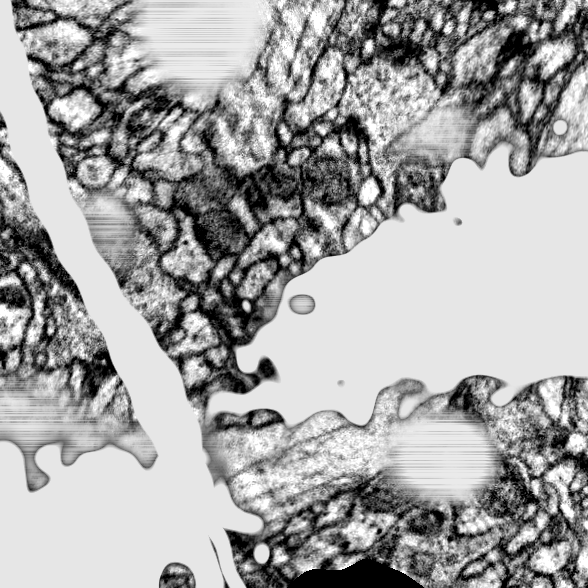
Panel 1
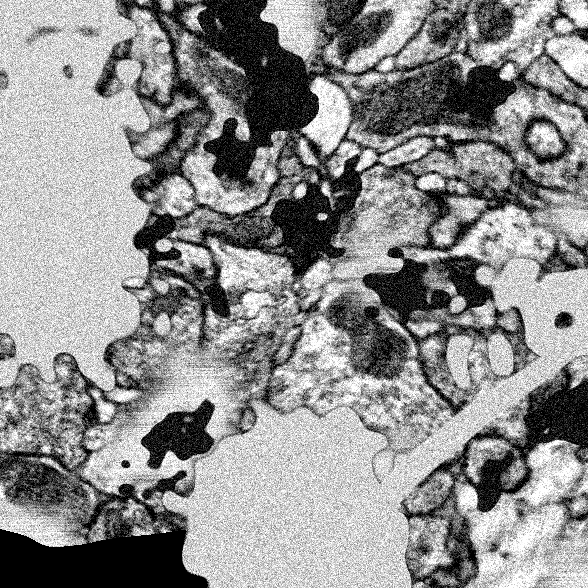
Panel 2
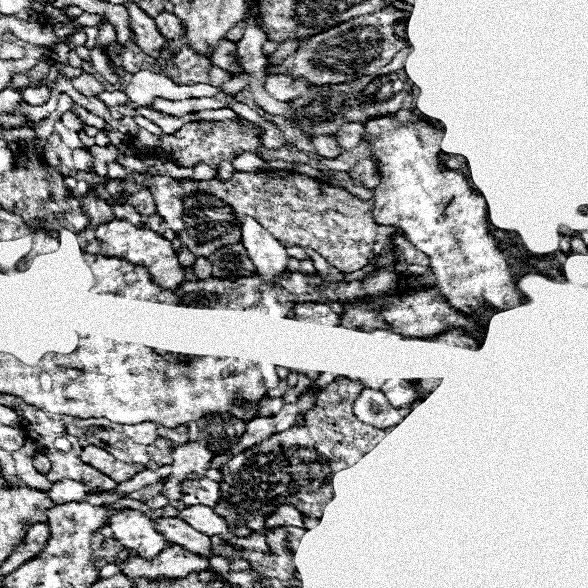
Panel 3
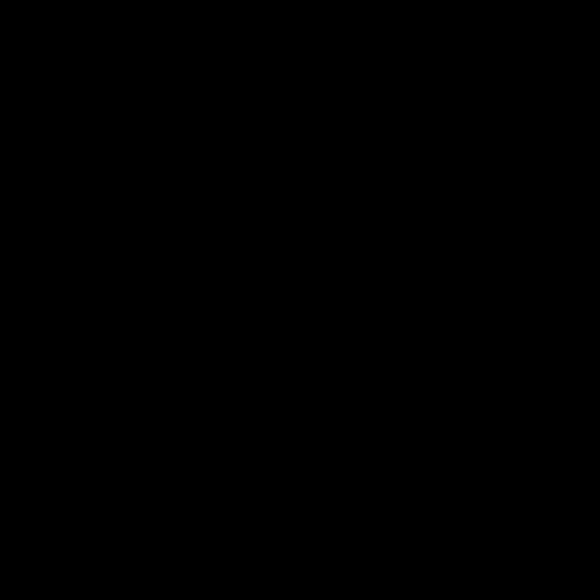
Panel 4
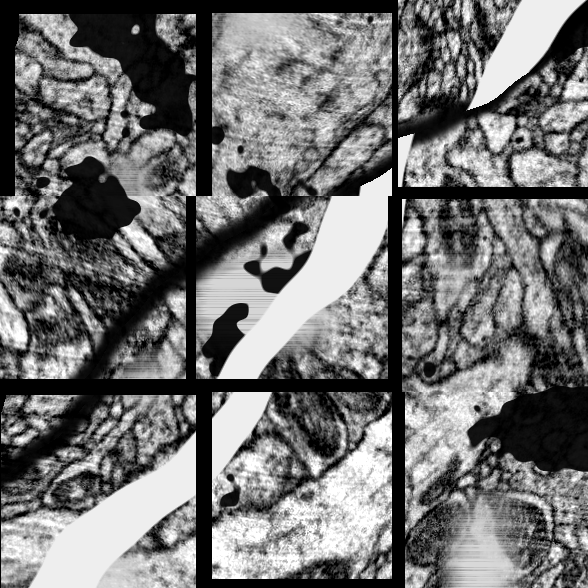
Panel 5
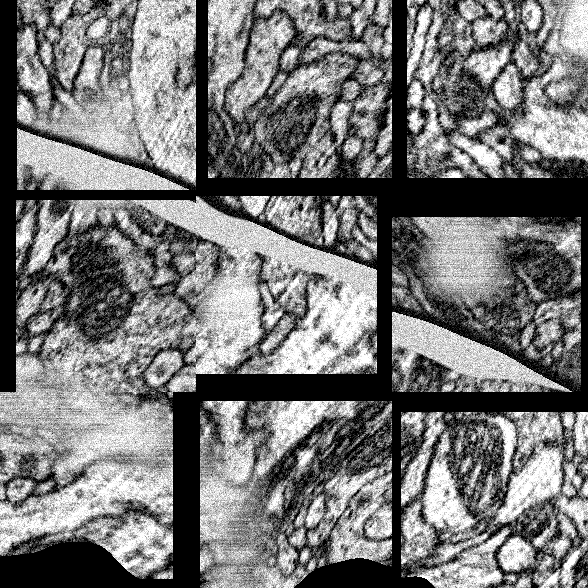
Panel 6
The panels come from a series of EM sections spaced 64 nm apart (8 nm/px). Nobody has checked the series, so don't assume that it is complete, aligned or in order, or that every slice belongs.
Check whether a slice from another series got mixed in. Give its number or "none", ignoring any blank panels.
2

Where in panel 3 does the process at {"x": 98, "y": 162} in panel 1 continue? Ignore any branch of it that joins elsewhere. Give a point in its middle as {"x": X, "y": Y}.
{"x": 206, "y": 490}

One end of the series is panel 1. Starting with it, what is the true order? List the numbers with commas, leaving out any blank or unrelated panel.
1, 5, 3, 6

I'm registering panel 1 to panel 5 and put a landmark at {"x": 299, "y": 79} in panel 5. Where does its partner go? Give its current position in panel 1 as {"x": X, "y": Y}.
{"x": 284, "y": 0}

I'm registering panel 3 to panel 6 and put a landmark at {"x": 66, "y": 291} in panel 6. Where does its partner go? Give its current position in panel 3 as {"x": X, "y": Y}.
{"x": 281, "y": 503}

